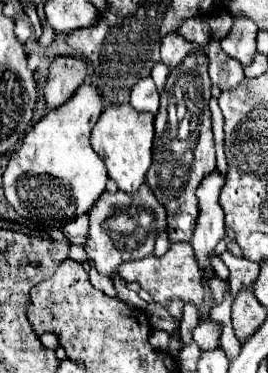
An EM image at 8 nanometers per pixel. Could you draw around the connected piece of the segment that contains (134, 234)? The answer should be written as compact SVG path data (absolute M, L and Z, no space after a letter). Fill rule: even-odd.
M140 189L134 195L128 195L124 191L116 191L116 193L106 191L98 199L98 203L90 209L88 215L90 215L90 233L84 249L100 275L110 275L118 265L126 261L134 261L150 255L154 251L154 241L158 233L168 227L166 209L152 195L144 195L144 193L140 195ZM112 217L126 219L124 233L112 227Z

